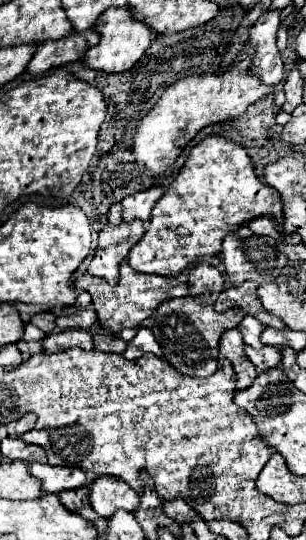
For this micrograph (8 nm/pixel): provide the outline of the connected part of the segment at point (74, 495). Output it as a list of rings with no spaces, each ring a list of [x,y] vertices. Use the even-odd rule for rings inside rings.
[[[77,487],[77,489],[61,491],[59,499],[61,499],[61,503],[69,511],[79,513],[83,519],[87,519],[87,521],[95,521],[97,519],[97,513],[87,505],[87,487]]]

